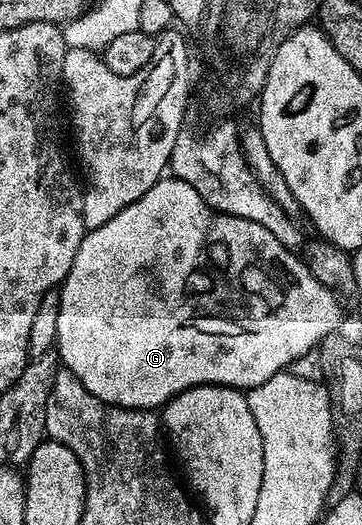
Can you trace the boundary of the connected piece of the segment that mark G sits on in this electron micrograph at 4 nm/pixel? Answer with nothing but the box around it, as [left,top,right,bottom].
[56,177,342,409]

